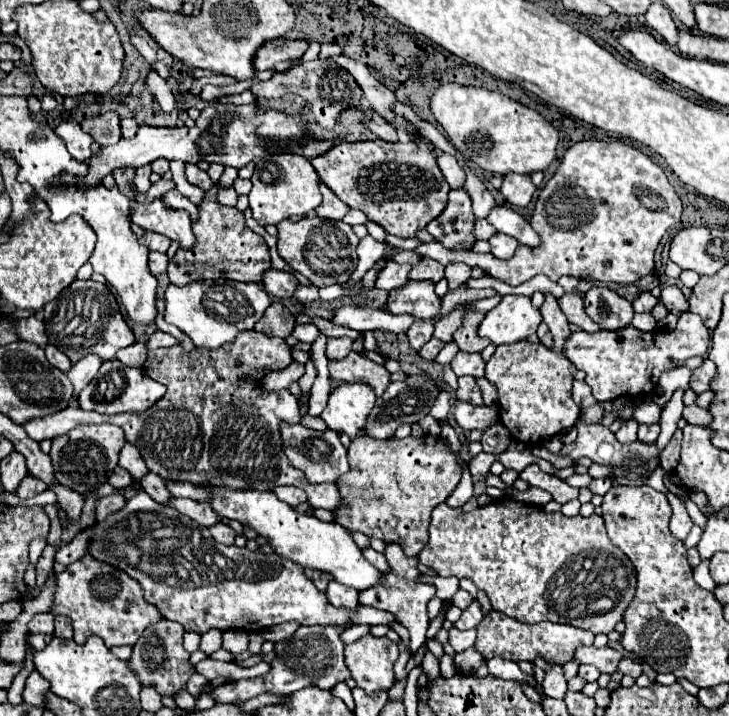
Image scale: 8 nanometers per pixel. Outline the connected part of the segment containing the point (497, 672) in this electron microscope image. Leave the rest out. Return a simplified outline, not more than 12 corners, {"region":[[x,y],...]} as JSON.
{"region":[[508,659],[486,661],[488,673],[498,679],[526,681],[536,687],[536,679],[520,671]]}

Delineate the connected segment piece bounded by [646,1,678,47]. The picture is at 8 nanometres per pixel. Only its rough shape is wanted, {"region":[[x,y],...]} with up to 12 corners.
{"region":[[654,1],[646,23],[668,45],[676,45],[678,27],[670,11]]}

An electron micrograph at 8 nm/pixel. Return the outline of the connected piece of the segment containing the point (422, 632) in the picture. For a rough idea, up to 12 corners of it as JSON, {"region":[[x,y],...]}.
{"region":[[386,543],[390,571],[358,593],[362,605],[394,613],[416,653],[426,641],[426,605],[418,555]]}

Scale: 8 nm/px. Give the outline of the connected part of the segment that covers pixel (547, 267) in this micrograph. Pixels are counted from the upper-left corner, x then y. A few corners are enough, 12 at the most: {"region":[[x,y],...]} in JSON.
{"region":[[622,141],[566,149],[538,193],[540,245],[464,261],[512,287],[544,273],[628,285],[680,197]]}

